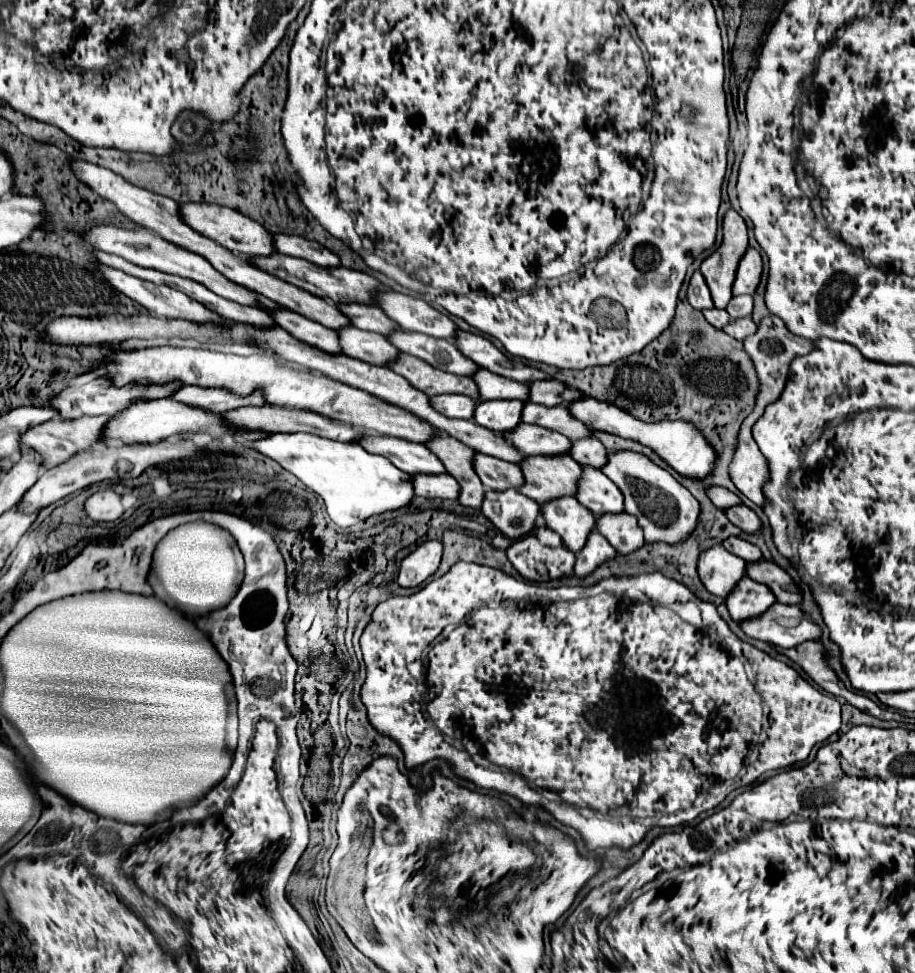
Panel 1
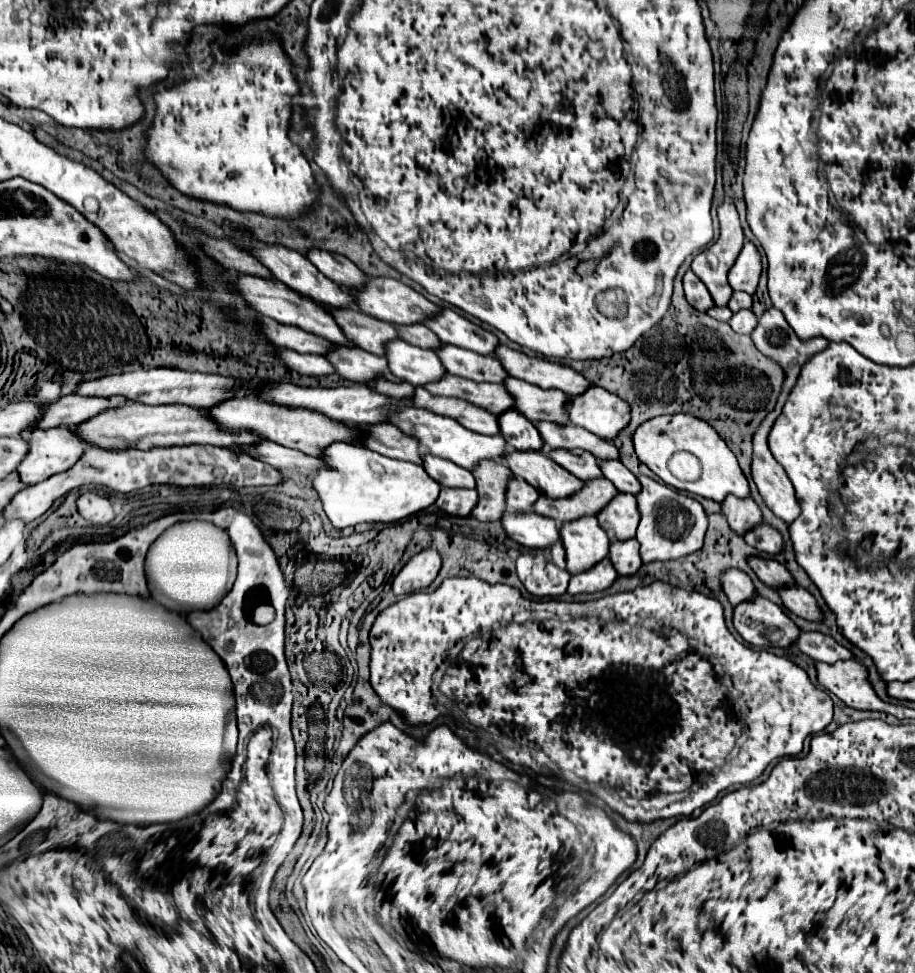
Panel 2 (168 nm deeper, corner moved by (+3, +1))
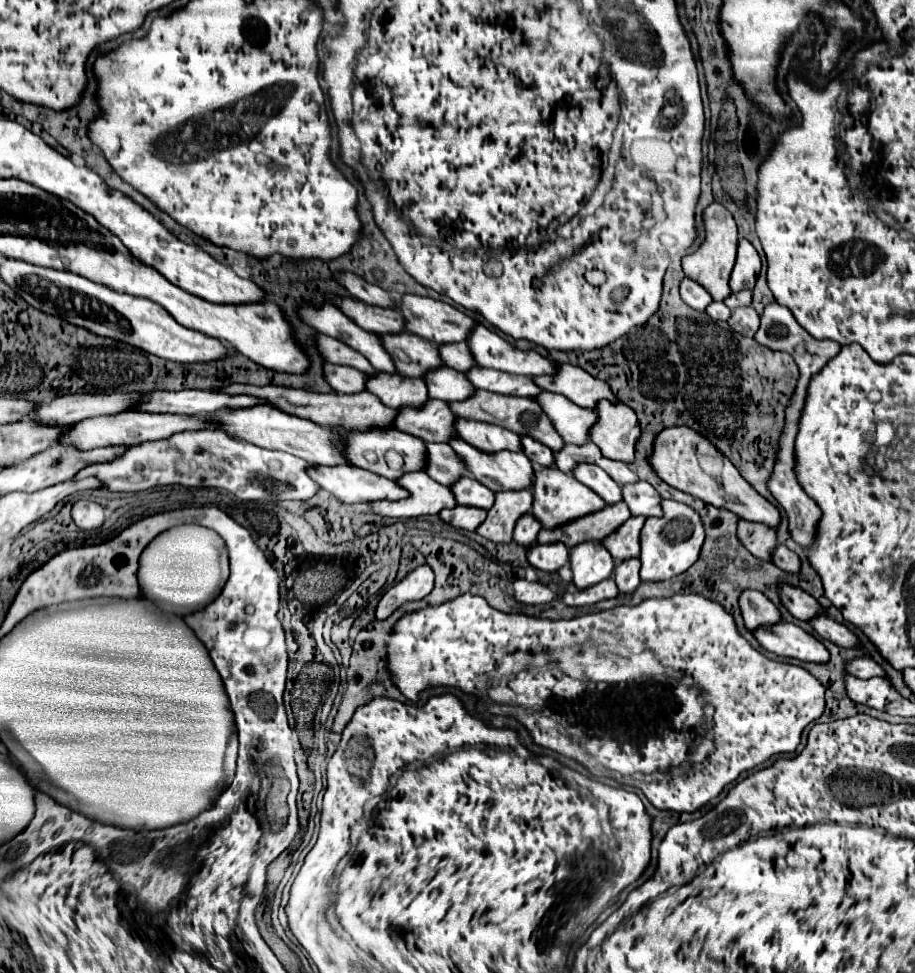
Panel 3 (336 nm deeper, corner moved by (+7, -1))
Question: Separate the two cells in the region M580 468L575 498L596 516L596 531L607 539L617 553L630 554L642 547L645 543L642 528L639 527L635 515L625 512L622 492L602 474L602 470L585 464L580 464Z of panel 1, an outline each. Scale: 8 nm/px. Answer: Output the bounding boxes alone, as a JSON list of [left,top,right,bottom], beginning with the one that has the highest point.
[[575,464,625,517],[595,511,645,553]]

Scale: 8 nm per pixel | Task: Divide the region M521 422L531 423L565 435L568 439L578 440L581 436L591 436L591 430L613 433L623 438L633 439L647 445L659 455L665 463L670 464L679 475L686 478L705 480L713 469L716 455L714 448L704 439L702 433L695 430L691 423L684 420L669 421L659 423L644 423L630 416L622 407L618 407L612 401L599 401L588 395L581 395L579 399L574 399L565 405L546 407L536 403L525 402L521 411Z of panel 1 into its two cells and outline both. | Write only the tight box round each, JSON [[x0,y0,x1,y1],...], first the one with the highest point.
[[567,395,716,480],[521,402,591,440]]

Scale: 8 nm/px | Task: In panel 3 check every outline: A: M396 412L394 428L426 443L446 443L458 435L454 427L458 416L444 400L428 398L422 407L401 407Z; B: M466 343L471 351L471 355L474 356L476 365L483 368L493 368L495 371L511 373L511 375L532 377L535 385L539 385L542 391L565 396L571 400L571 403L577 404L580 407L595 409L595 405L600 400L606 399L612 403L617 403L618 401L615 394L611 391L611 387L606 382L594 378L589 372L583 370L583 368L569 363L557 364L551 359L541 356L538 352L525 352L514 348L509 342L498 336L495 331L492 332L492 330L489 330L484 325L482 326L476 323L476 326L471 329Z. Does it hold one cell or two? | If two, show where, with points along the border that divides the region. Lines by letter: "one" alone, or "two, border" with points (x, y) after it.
A: one
B: two, border (555, 363), (554, 367), (556, 369), (552, 374), (540, 374), (532, 377)

